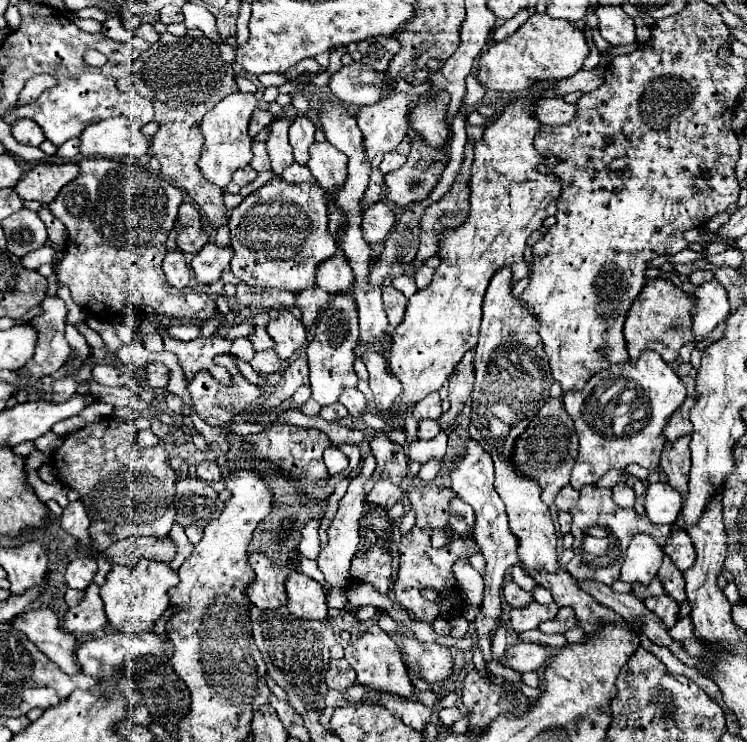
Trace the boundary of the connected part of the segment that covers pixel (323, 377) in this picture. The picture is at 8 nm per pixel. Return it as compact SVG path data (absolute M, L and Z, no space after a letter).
M336 292L330 294L328 304L320 308L318 322L310 332L310 344L306 348L308 362L310 362L310 386L312 398L320 406L328 406L338 402L340 394L346 388L356 388L358 376L354 372L354 348L358 344L358 316L356 316L356 302L352 300L352 292Z

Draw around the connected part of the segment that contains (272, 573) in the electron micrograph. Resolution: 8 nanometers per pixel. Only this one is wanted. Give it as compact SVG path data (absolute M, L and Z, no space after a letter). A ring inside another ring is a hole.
M254 552L250 554L250 564L254 568L254 580L246 588L248 600L256 608L278 608L286 604L286 590L284 590L284 572L278 564L274 564L268 556Z

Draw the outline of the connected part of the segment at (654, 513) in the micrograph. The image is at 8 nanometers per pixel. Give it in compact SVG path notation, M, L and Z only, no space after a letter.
M666 482L650 484L646 490L646 516L654 524L674 524L682 510L682 496Z

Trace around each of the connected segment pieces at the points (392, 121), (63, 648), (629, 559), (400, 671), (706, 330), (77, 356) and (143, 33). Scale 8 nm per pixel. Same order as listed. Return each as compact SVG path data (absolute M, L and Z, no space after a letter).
M392 92L390 96L382 98L380 102L376 102L374 106L364 106L358 112L358 126L364 134L364 148L366 148L366 156L372 162L372 176L370 176L370 184L368 184L368 192L364 196L364 208L368 204L374 204L382 198L382 190L384 190L384 182L382 182L382 172L378 170L382 156L390 150L396 150L398 144L406 138L406 128L408 128L408 116L412 112L412 108L416 106L416 102L420 100L420 94L404 94L404 92Z
M30 610L12 620L12 626L28 636L28 640L46 654L54 664L60 666L66 674L78 674L80 666L76 664L76 638L66 632L58 620L58 616L48 610Z
M636 534L628 546L626 560L622 564L622 580L630 584L632 582L648 584L656 576L662 564L662 558L664 558L664 552L654 542L652 536Z
M370 626L358 640L350 642L350 646L346 648L346 656L344 656L350 666L356 672L356 682L364 684L366 690L370 692L386 692L386 694L396 694L404 700L412 698L416 694L410 676L408 676L408 668L402 662L402 654L398 652L398 646L394 644L394 640L378 626Z
M712 278L710 282L696 288L696 306L692 310L694 318L694 336L696 340L704 340L726 316L730 314L730 302L726 298L724 286Z
M66 324L66 340L68 340L70 348L74 350L74 356L66 362L64 368L66 368L68 372L74 372L74 370L78 370L78 368L86 362L86 358L88 358L88 354L90 354L90 348L88 348L86 338L84 338L72 324Z
M144 22L144 24L136 30L136 36L140 36L140 38L148 40L150 44L156 44L156 42L160 40L160 34L154 30L154 26L152 26L150 22Z

